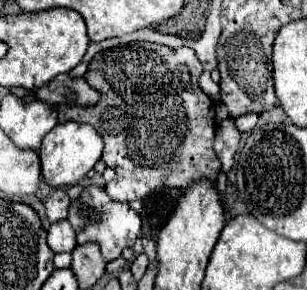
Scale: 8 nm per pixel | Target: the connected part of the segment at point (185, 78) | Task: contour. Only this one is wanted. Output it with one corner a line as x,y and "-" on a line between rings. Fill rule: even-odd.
129,43
111,47
107,51
99,51
89,61
85,77
91,81
91,85
95,85
95,89
99,89
99,105
91,105
91,109
79,109
79,105
59,105
57,115
59,123
67,123
71,119
77,123
89,123
103,137
105,149
101,159
117,173
117,177
105,187
111,199
125,203
143,201
163,187
187,191
187,187
191,187
195,181
217,181
221,163
213,151
215,103
199,87
201,73
203,67
193,49
169,49
155,43

